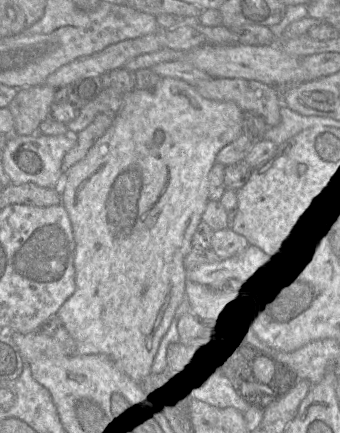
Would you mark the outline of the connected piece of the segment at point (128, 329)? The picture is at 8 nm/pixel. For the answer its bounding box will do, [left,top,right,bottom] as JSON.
[56,78,243,381]

